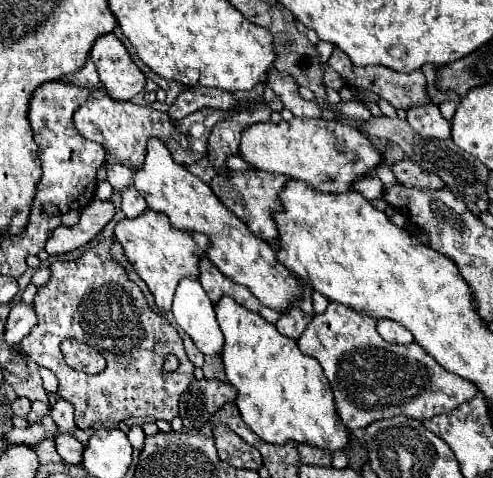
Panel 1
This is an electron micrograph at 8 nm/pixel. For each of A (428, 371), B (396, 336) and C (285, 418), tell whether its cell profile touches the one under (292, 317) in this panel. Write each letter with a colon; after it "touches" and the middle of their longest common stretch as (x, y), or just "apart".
A: touches (305, 328)
B: apart
C: touches (284, 334)

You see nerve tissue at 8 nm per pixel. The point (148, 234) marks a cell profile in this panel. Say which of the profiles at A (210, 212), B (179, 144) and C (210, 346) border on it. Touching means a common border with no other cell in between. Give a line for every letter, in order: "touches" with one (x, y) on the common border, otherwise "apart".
A: touches (180, 228)
B: apart
C: touches (176, 286)

